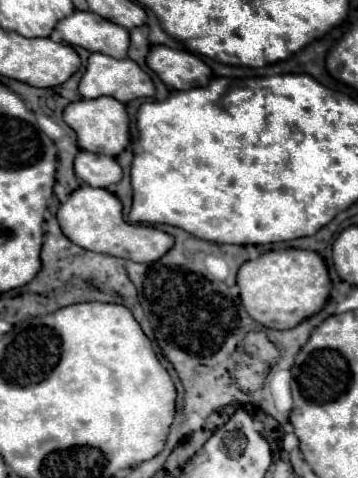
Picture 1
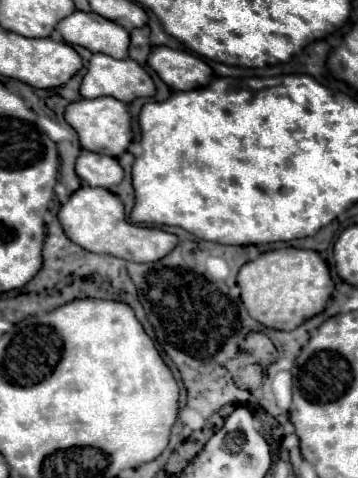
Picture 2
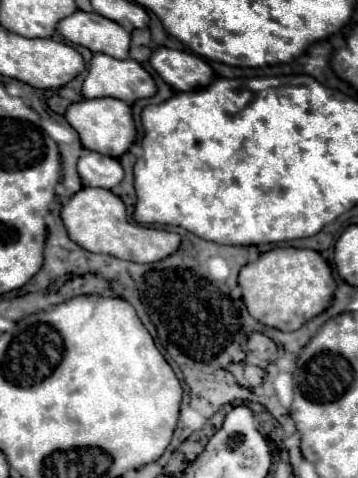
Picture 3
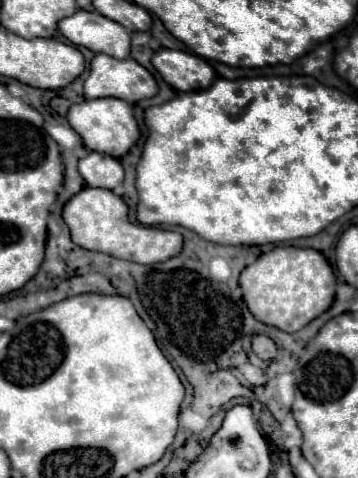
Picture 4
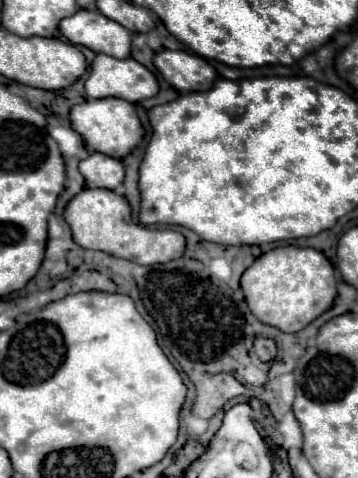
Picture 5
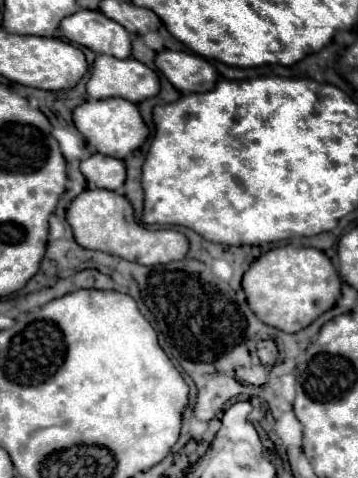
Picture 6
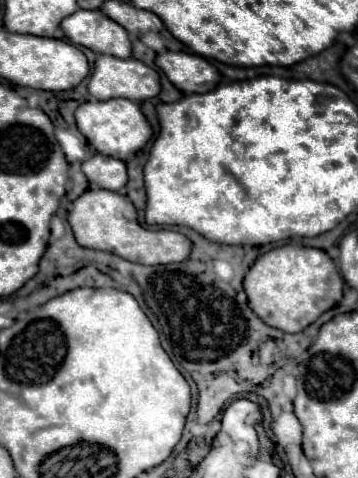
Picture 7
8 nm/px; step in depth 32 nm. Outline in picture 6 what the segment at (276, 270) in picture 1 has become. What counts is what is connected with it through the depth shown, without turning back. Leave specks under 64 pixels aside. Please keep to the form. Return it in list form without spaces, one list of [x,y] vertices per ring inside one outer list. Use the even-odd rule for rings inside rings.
[[[286,244],[262,254],[244,274],[242,288],[246,292],[248,306],[260,320],[264,320],[264,324],[282,332],[300,332],[338,302],[342,280],[324,252]]]

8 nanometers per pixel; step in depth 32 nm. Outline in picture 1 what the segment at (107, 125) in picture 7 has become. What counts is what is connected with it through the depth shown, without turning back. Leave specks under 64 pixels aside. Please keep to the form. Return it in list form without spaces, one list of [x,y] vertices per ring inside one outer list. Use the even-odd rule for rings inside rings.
[[[100,96],[96,100],[78,100],[64,108],[64,122],[76,132],[78,146],[88,152],[118,156],[130,144],[130,118],[126,106],[120,104],[116,98]]]

